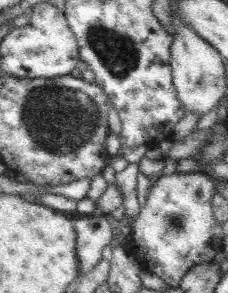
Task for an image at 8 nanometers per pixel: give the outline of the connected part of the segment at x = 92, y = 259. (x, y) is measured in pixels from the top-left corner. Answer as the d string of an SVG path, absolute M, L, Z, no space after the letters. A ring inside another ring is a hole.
M95 213L86 219L74 219L76 230L76 256L80 260L78 273L82 275L102 259L102 250L115 236L113 221L107 215Z

